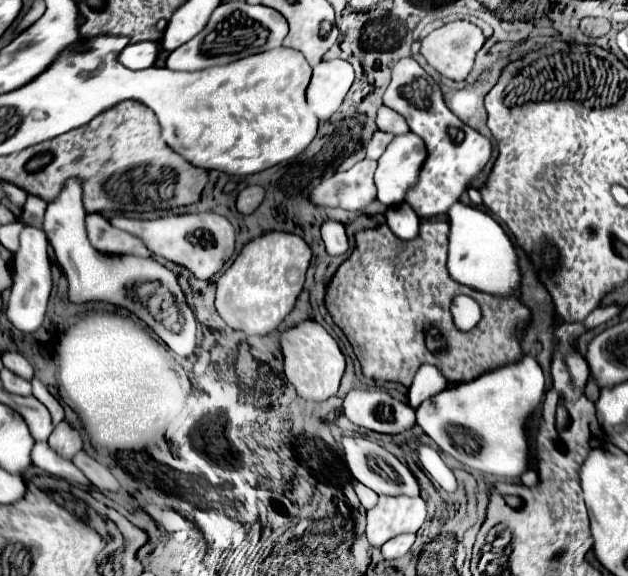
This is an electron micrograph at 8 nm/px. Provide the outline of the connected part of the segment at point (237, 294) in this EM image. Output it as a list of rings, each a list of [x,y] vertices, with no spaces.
[[[272,231],[252,239],[218,279],[216,311],[232,329],[240,329],[248,335],[266,335],[276,331],[294,309],[294,303],[304,289],[310,259],[312,251],[298,235]]]

